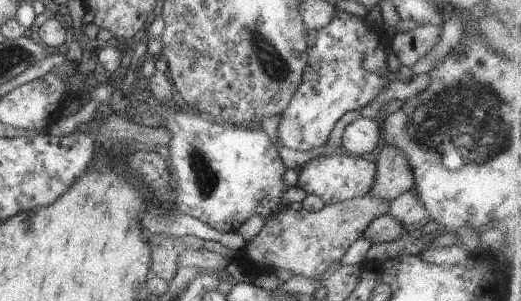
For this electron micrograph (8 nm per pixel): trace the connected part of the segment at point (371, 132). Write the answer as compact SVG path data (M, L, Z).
M361 115L358 119L346 125L343 131L341 150L354 156L373 153L381 139L381 127L375 118Z

